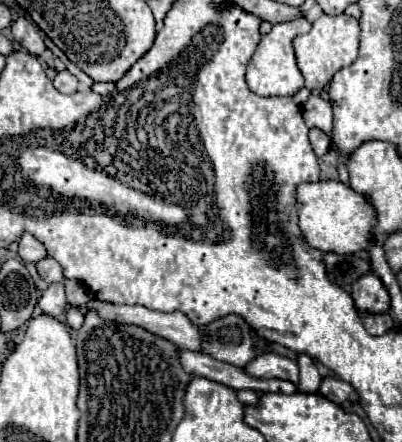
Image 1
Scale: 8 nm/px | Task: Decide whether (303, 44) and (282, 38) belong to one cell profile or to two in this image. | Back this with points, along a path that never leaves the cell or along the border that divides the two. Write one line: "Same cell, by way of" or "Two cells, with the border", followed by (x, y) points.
Two cells, with the border (305, 86), (304, 76), (300, 69), (298, 69), (293, 40), (298, 35), (308, 33), (312, 28), (312, 24)

